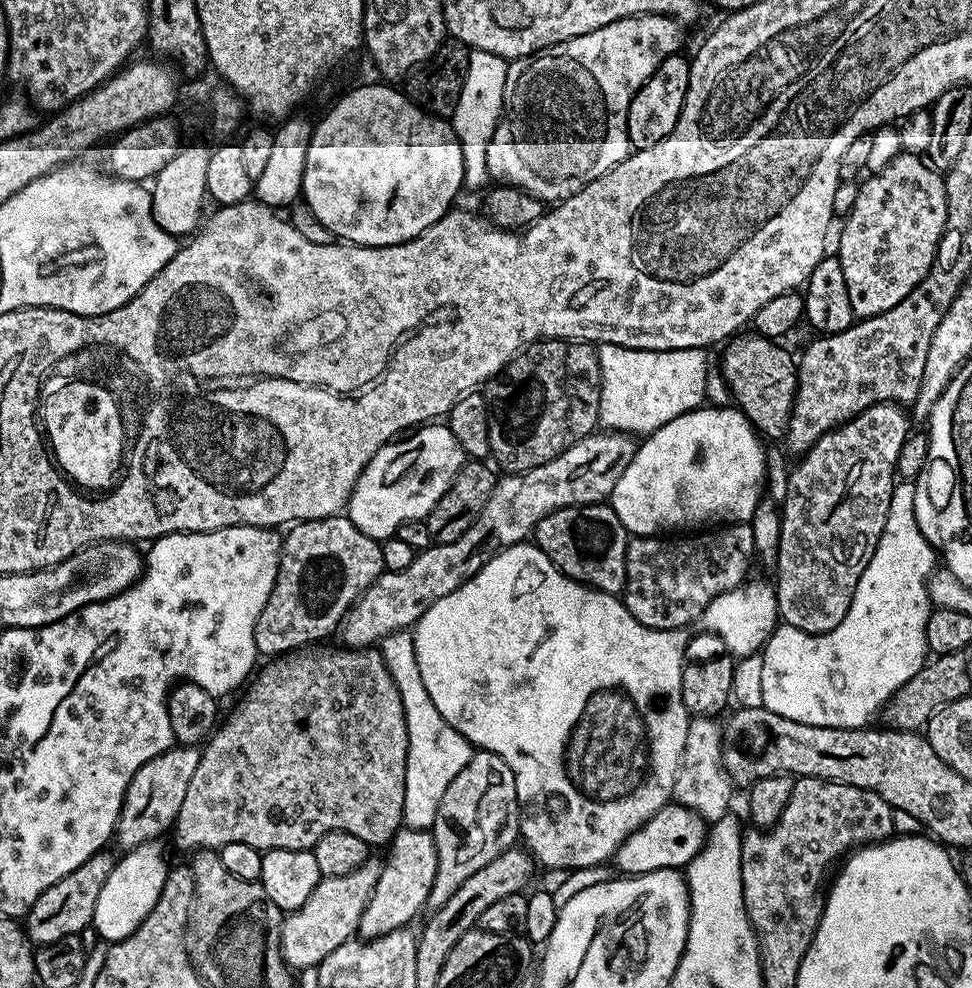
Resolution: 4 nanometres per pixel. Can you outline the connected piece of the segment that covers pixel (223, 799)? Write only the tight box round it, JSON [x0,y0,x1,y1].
[174,646,408,853]

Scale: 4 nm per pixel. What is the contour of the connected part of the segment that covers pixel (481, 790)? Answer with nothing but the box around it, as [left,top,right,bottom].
[427,751,520,910]

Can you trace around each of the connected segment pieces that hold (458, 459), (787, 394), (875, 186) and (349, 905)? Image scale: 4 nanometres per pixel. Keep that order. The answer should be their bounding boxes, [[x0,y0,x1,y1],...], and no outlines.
[[346,422,466,542],[718,334,797,441],[838,151,948,318],[280,858,381,969]]

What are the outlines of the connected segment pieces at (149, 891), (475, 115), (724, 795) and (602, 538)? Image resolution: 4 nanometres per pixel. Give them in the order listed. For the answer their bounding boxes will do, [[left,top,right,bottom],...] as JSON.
[[91,840,169,942],[450,51,509,192],[672,716,734,822],[534,503,630,597]]

